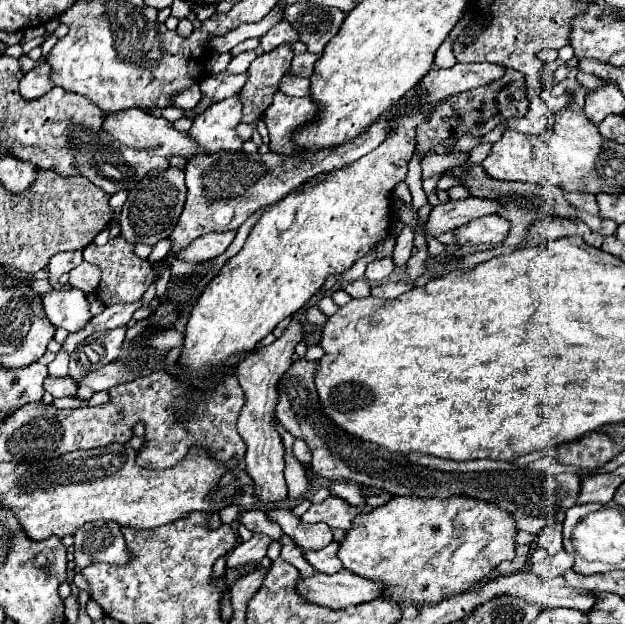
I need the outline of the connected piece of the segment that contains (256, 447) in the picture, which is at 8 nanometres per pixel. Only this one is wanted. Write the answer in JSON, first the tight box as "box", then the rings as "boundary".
{"box":[236,315,304,503],"boundary":[[[298,315],[292,317],[290,325],[284,329],[282,337],[278,337],[268,349],[256,349],[256,355],[248,355],[248,359],[240,361],[236,367],[236,377],[246,393],[246,405],[242,407],[240,419],[238,419],[238,433],[248,445],[246,451],[246,469],[248,475],[254,481],[256,497],[264,503],[276,503],[286,499],[286,481],[284,481],[284,445],[282,439],[274,427],[274,405],[276,405],[276,383],[282,377],[282,373],[290,367],[294,347],[300,341],[300,335],[304,335],[302,321]]]}

